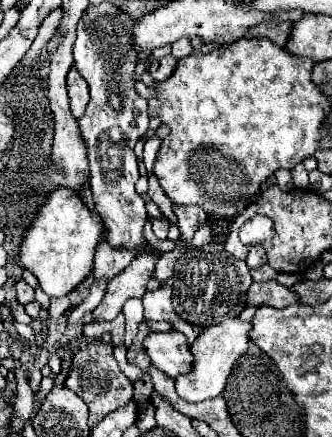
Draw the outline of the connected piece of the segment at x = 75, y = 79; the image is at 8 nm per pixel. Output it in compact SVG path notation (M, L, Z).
M77 69L67 73L67 91L71 113L75 119L79 119L85 113L85 105L89 103L89 85L85 85L85 79L77 73Z

